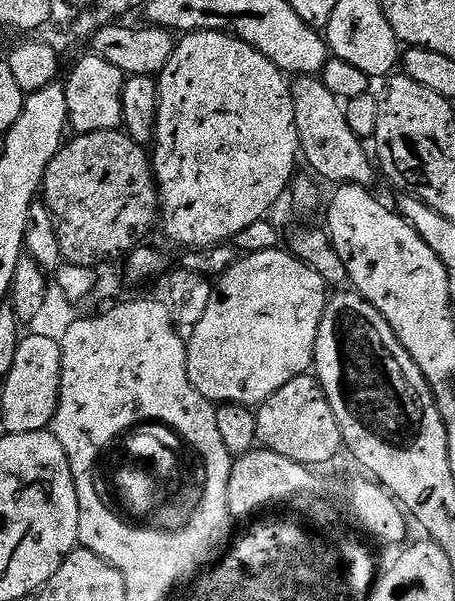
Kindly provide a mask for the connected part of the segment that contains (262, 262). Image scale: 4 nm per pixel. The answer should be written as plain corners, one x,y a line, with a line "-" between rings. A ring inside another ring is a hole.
276,248
241,256
235,265
216,279
207,312
188,335
187,376
209,402
230,402
256,408
264,404
283,384
293,384
301,374
310,373
315,356
315,340
327,301
327,285
317,271
290,253

